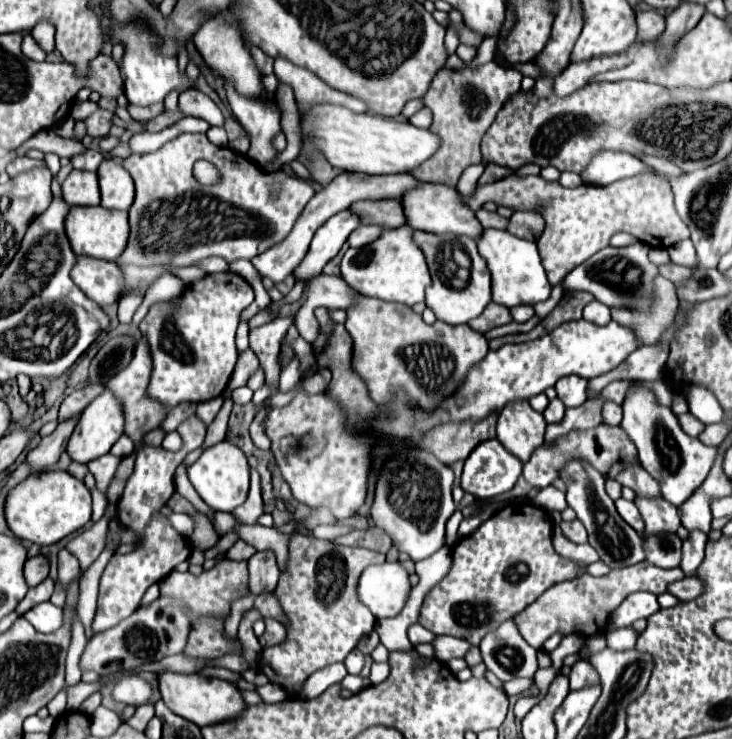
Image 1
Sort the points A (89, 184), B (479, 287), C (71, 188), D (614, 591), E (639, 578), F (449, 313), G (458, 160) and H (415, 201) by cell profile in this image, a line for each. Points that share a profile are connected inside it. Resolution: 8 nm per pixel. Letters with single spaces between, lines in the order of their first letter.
A C
B F
D E
G
H

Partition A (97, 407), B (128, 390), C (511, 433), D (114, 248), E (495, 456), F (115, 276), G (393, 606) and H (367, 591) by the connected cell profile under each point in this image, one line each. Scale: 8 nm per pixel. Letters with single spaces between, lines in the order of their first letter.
A
B
C
D
E
F
G H

